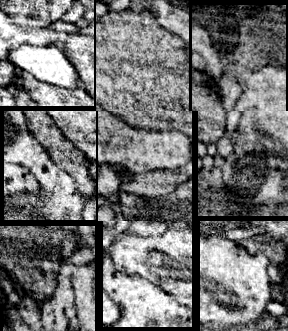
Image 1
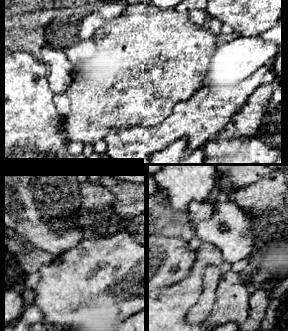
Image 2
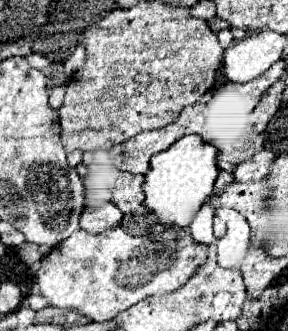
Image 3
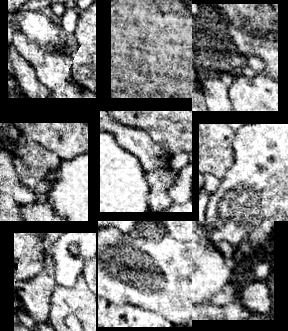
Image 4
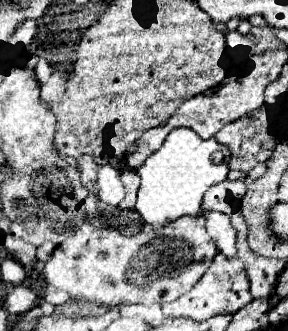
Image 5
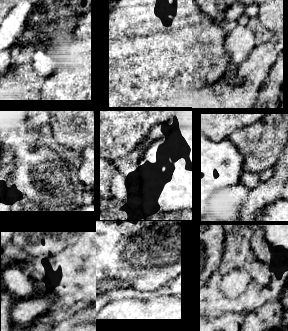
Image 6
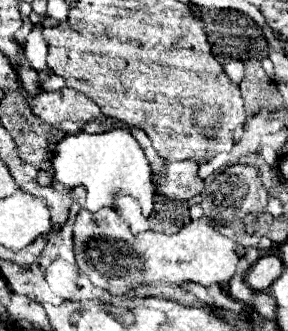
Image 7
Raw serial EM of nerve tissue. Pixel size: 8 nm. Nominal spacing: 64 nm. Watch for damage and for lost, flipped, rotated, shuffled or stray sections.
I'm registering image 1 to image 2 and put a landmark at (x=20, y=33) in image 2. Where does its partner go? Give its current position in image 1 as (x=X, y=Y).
(x=269, y=45)

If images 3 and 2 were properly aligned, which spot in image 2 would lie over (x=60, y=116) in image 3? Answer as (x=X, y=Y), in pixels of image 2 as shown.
(x=64, y=108)

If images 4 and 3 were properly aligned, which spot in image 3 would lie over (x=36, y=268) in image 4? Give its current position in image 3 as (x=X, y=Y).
(x=260, y=247)

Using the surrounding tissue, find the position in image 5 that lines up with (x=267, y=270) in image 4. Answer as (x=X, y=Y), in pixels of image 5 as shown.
(x=2, y=272)

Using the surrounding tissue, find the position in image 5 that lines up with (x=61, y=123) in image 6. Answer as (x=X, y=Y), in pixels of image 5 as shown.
(x=64, y=133)

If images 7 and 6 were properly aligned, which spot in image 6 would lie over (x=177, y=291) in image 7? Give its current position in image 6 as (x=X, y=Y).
(x=98, y=278)

